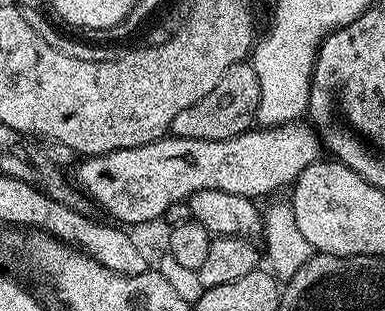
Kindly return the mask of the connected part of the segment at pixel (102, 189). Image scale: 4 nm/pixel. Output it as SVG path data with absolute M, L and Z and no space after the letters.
M298 121L284 123L281 127L250 129L223 141L204 141L168 135L147 145L88 156L80 162L82 164L77 171L77 177L80 181L78 184L94 204L99 203L116 222L131 226L164 218L171 205L187 201L195 192L201 192L203 189L219 189L221 192L245 195L256 200L257 195L269 195L280 187L288 188L296 183L303 169L318 162L322 155L323 144L317 132L308 122Z

